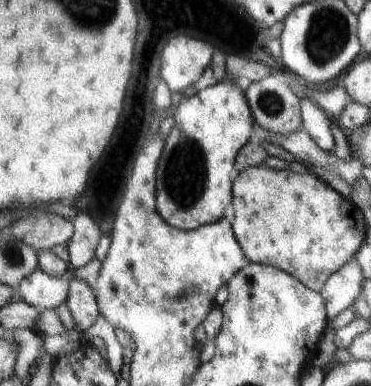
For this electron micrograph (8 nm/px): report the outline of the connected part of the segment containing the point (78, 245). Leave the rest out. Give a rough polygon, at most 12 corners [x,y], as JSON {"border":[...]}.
{"border":[[84,212],[71,222],[67,250],[77,270],[96,258],[103,234]]}

